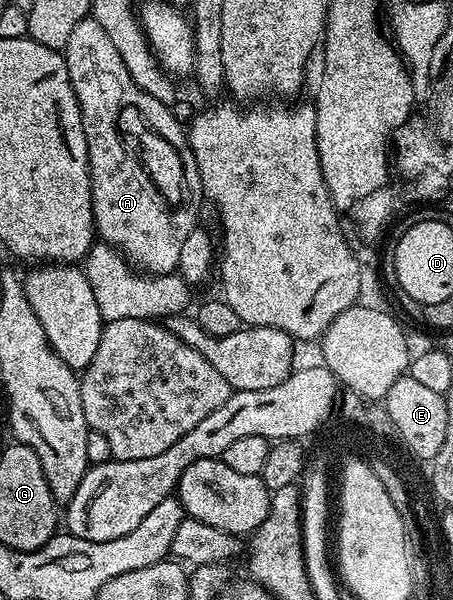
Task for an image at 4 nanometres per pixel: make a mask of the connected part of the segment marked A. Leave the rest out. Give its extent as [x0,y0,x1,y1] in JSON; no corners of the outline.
[64,18,198,274]

